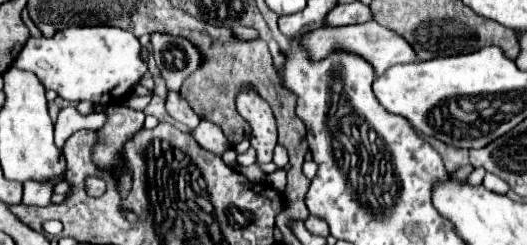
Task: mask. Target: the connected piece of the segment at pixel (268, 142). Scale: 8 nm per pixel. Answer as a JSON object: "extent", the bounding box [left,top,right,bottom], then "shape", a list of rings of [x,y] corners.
{"extent":[237,86,277,164],"shape":[[[243,86],[237,94],[237,112],[251,126],[251,146],[257,150],[257,164],[271,162],[277,144],[277,128],[271,106],[253,86]]]}

